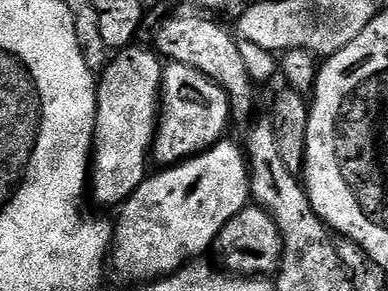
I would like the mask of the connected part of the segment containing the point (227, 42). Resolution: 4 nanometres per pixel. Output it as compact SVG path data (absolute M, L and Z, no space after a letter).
M172 16L156 32L154 48L161 57L185 64L206 74L218 86L222 86L232 104L232 116L244 120L256 104L257 85L252 80L246 62L242 59L239 41L222 28L215 19L200 16Z

